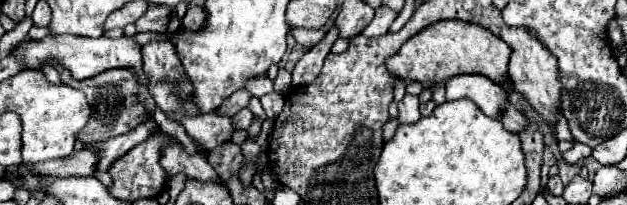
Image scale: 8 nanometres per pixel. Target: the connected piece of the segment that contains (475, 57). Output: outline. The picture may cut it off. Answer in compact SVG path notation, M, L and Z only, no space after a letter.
M439 20L429 24L415 36L411 36L391 60L385 62L387 70L395 76L411 82L447 82L457 74L483 74L495 82L503 82L507 78L507 62L511 56L511 48L489 30L473 22L461 20Z

